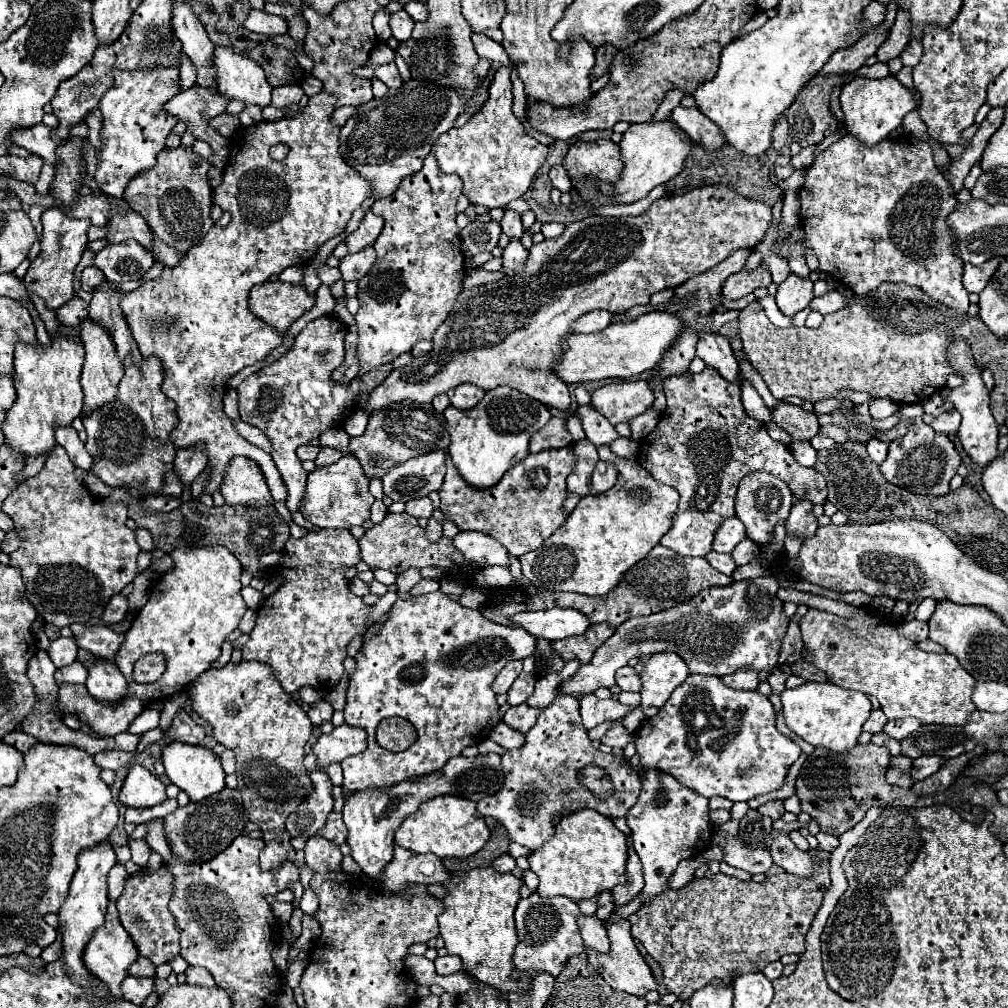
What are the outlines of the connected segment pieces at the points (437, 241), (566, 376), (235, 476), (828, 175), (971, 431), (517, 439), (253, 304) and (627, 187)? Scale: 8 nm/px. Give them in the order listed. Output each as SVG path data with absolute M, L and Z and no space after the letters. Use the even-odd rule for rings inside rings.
M429 153L419 173L405 177L391 197L385 197L373 203L371 211L375 215L381 215L385 219L385 225L377 241L373 243L377 251L377 259L371 271L357 283L359 285L357 299L361 305L355 315L357 329L359 329L357 377L363 377L371 369L387 365L397 355L411 351L411 347L417 341L431 339L435 329L449 315L453 301L457 293L461 291L461 281L465 277L465 255L461 251L461 237L455 225L455 203L457 203L457 197L461 195L461 185L463 181L457 175L443 173L437 161Z
M651 311L641 315L631 323L615 323L599 333L589 335L575 335L571 333L561 341L563 353L557 359L555 373L567 385L571 383L585 383L585 381L601 381L607 377L635 377L645 371L657 367L661 353L675 341L681 333L683 325L677 317L667 315L665 311Z
M235 457L233 465L229 465L229 473L219 489L227 501L227 505L243 505L243 507L269 507L275 509L275 501L267 489L265 477L259 465L245 457Z
M845 135L829 145L807 169L799 197L799 217L805 231L803 251L811 249L819 261L819 269L835 277L837 283L849 287L859 297L883 281L917 285L957 313L967 311L969 293L961 283L963 261L949 249L949 229L945 229L945 217L955 209L957 199L951 185L937 171L927 143L913 137L899 142L884 139L873 145L873 149L861 149L857 141Z
M953 341L951 349L949 349L949 355L951 355L951 365L963 375L965 383L961 387L955 387L951 389L945 399L961 413L963 421L961 421L961 427L957 431L957 437L965 449L965 453L973 459L973 463L977 463L979 467L987 467L989 461L995 461L995 457L999 455L997 451L997 423L989 411L989 391L985 389L983 381L981 381L981 373L977 367L973 367L973 359L971 359L971 353L969 353L969 347L963 343L963 341Z
M509 387L487 391L473 409L459 411L455 407L447 407L443 415L447 421L447 433L451 437L451 445L447 449L451 461L465 483L479 491L497 485L507 469L525 459L529 455L531 435L551 419L547 405L533 401L531 397L525 397L523 393Z
M267 281L255 285L249 295L249 309L277 333L285 335L289 327L315 303L303 285Z
M661 121L661 123L637 123L631 125L619 143L621 147L621 161L623 161L623 171L617 177L617 181L611 183L611 203L615 205L625 205L625 203L635 203L643 197L649 195L651 189L657 185L667 183L671 177L681 173L685 157L689 155L689 141L687 135L677 131L671 123Z

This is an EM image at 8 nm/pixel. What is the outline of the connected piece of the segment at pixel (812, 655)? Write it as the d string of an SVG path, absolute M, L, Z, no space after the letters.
M809 609L801 623L803 643L809 649L807 661L827 673L829 681L845 687L855 689L865 695L875 695L881 703L883 713L887 719L901 719L901 717L917 717L923 723L937 723L937 725L961 725L967 721L969 713L975 709L971 701L975 679L959 665L959 661L949 653L927 653L917 649L917 645L901 635L897 635L897 623L887 619L887 615L875 609L861 609L853 619L841 619L833 613Z

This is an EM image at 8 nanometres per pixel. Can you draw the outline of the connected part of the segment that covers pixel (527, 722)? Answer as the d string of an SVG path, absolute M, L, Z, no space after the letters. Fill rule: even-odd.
M523 703L523 705L511 707L511 709L503 715L503 721L505 721L509 727L521 731L521 733L527 733L527 731L537 723L539 713L541 713L539 707L531 707L531 705Z

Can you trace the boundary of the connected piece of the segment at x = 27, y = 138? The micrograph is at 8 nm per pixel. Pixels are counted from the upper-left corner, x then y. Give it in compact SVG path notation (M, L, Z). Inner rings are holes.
M35 125L33 129L23 129L21 133L13 133L13 141L19 145L19 147L25 147L27 151L43 157L45 163L57 167L59 165L59 159L57 159L57 147L65 143L65 139L57 139L53 135L53 129L47 127L47 125Z

